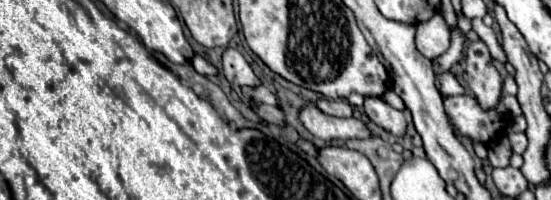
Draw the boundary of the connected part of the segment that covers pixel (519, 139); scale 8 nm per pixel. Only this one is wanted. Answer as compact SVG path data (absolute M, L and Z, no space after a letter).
M510 134L508 140L510 140L510 146L512 146L512 150L514 150L516 154L524 154L524 148L528 146L526 134Z

